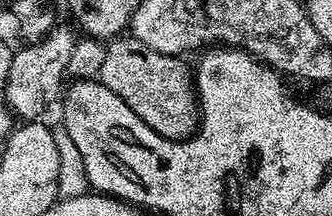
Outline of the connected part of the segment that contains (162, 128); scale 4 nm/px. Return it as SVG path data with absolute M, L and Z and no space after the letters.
M120 36L107 43L106 61L98 75L99 81L120 97L154 132L172 142L191 138L200 124L200 107L190 66L183 57L163 54L131 36Z

